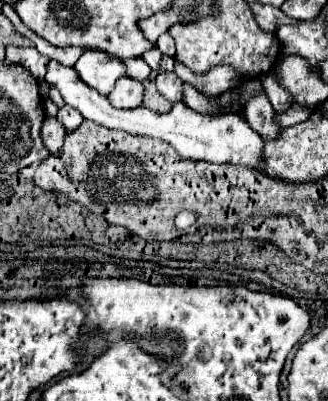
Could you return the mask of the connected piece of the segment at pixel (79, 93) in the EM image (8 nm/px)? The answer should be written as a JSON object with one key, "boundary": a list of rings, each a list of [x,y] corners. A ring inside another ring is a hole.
{"boundary":[[[58,61],[48,63],[44,79],[58,87],[66,105],[78,109],[82,113],[82,117],[86,117],[102,127],[126,131],[136,137],[154,137],[154,139],[168,141],[184,159],[212,161],[212,163],[240,163],[240,165],[250,165],[258,171],[264,171],[262,169],[262,147],[264,147],[262,143],[264,141],[246,123],[244,117],[238,117],[238,113],[202,115],[202,113],[192,111],[184,101],[174,105],[168,113],[154,113],[146,107],[114,109],[114,105],[110,105],[108,97],[104,97],[96,89],[90,89],[88,85],[84,85],[72,67],[64,67]]]}

